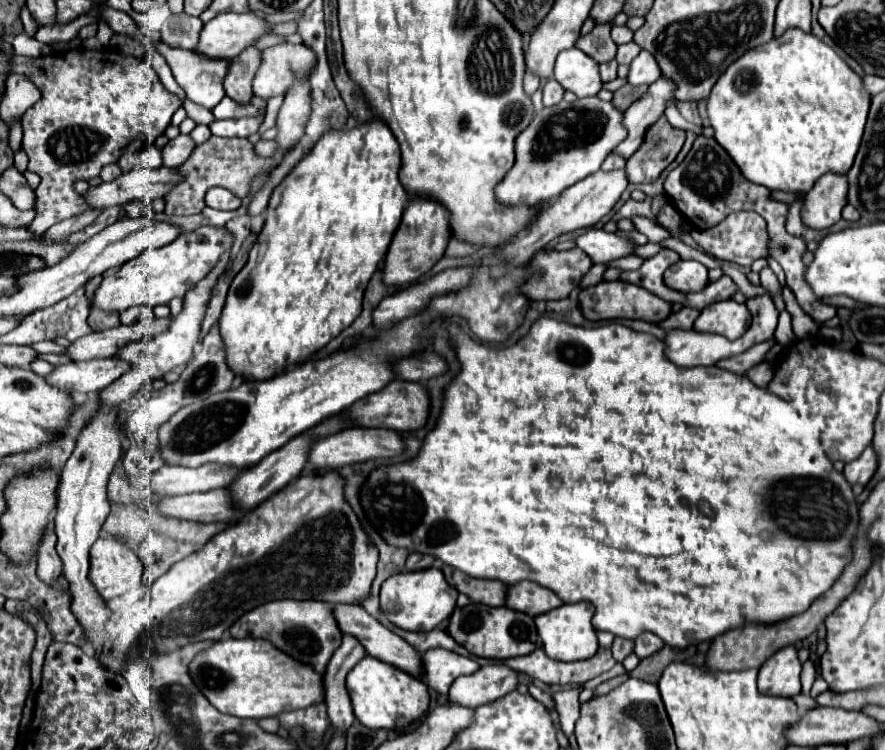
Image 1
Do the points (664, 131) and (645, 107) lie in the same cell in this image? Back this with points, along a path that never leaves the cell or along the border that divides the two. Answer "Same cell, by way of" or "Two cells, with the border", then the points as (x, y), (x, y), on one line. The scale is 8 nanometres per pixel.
Two cells, with the border (627, 161), (642, 144), (647, 129), (663, 115)

